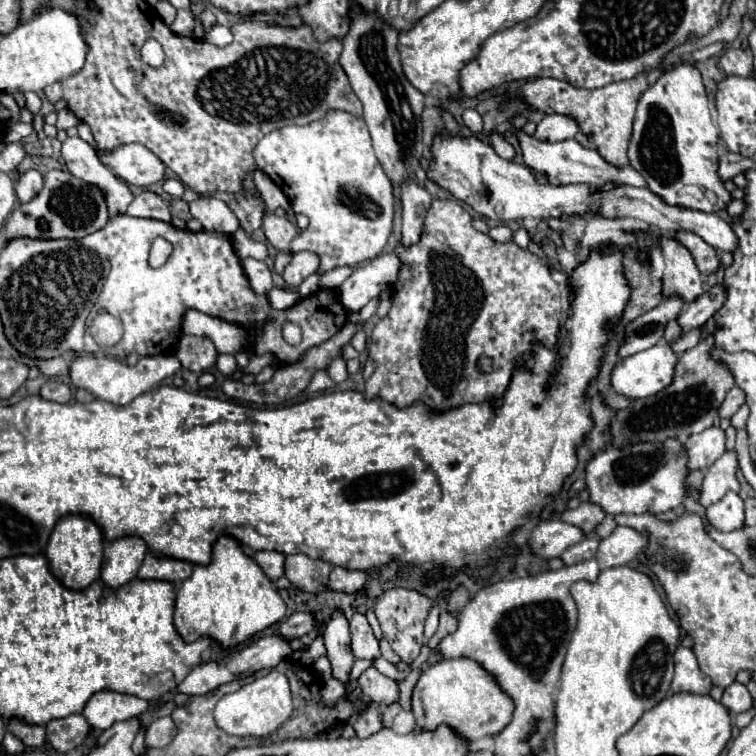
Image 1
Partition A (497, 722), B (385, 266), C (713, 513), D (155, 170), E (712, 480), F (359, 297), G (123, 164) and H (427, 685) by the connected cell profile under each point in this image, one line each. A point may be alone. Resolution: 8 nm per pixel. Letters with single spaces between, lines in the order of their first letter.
A H
B F
C
D G
E

